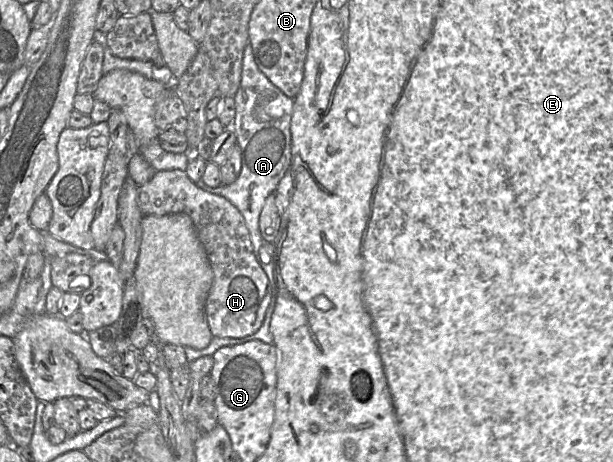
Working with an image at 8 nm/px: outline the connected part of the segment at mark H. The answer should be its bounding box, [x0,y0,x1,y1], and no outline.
[138,169,270,338]

